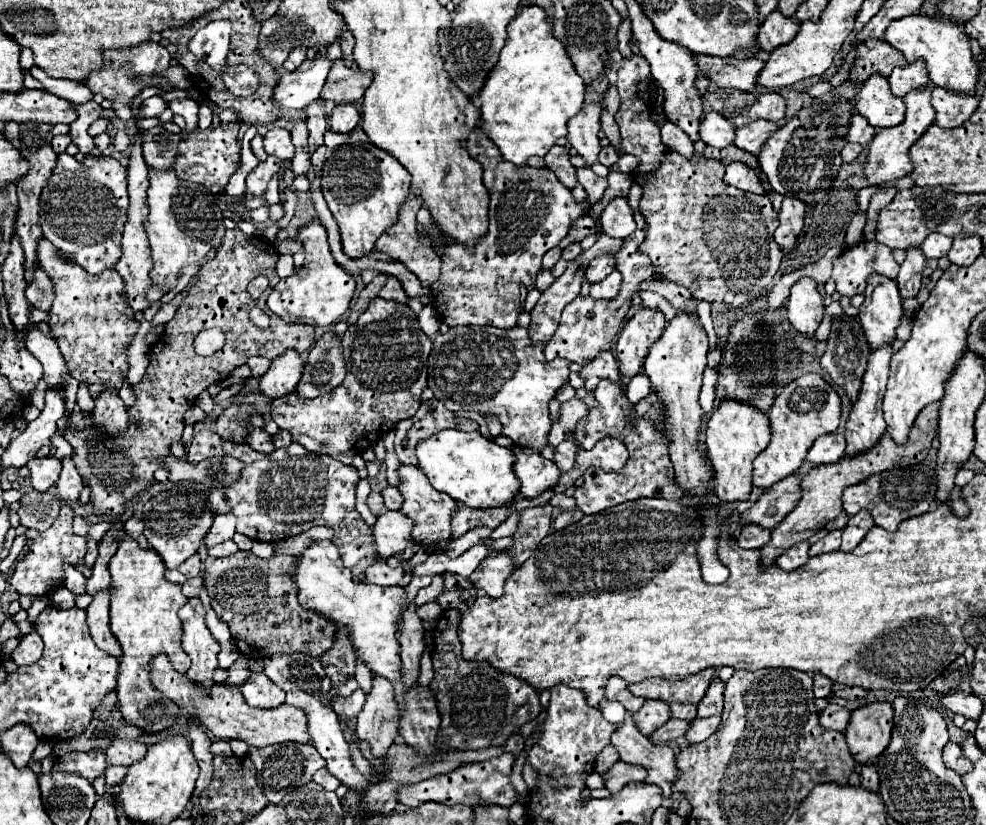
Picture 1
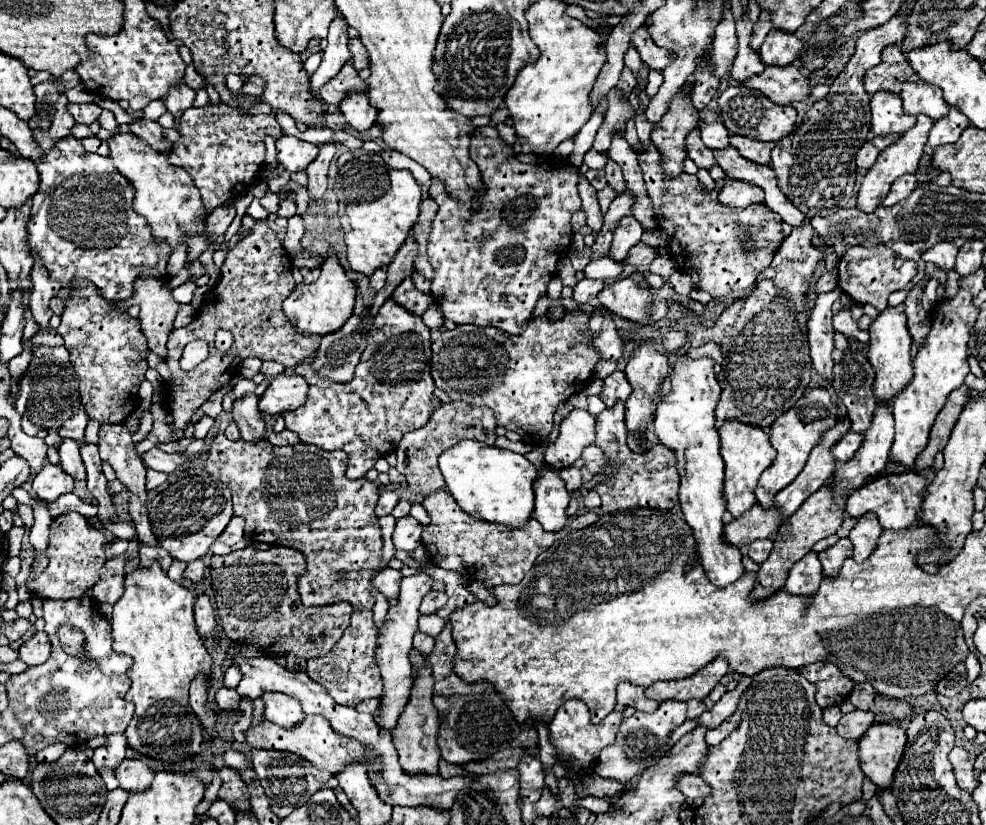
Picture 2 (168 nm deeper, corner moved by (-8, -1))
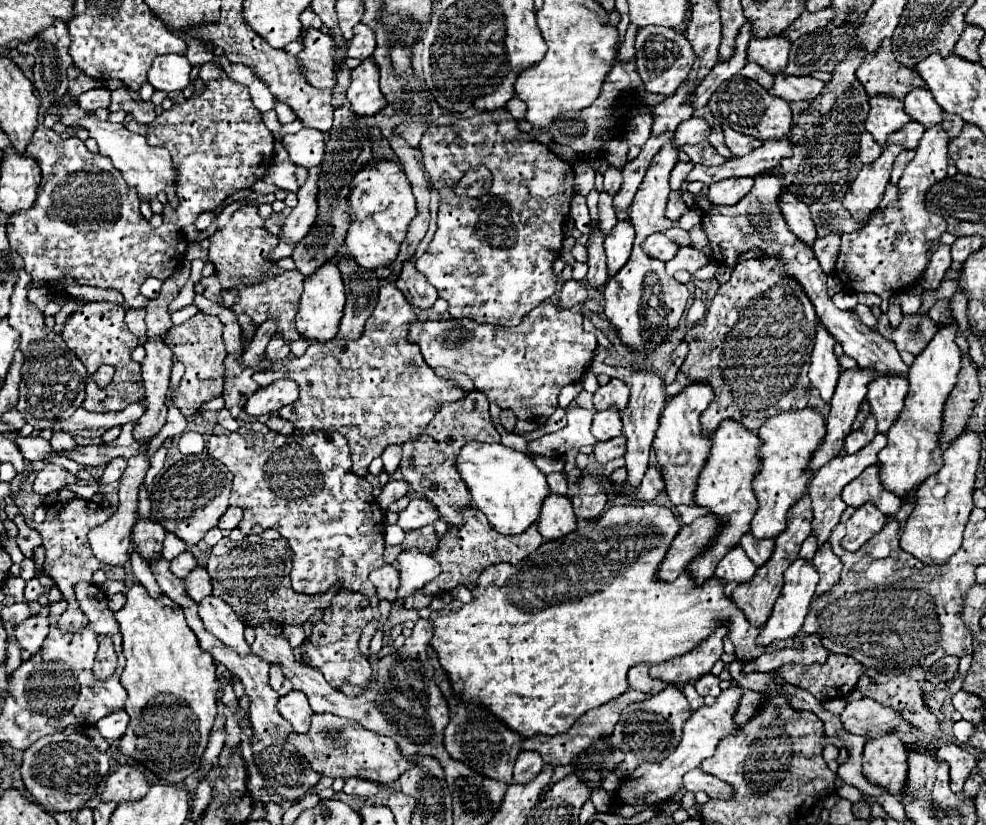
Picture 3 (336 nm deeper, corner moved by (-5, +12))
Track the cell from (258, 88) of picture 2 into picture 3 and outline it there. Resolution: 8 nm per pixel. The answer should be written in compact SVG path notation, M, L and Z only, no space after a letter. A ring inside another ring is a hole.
M210 62L200 68L200 78L205 82L202 93L190 97L186 104L164 110L148 124L150 132L146 134L150 146L164 146L170 152L178 170L178 208L164 204L162 210L164 222L172 222L178 228L192 226L198 214L214 210L234 192L252 188L256 180L268 174L268 166L274 160L274 136L254 108L247 87L228 78L220 66Z

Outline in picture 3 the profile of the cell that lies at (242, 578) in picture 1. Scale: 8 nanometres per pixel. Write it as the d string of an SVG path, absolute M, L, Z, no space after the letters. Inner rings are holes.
M246 536L238 542L222 538L212 548L206 568L210 572L214 586L212 594L228 602L238 616L242 616L242 610L248 610L254 624L262 624L266 620L276 620L282 626L286 624L304 626L306 622L316 624L337 593L335 586L323 594L311 596L298 594L292 590L290 586L292 550L284 538L266 540L262 536Z

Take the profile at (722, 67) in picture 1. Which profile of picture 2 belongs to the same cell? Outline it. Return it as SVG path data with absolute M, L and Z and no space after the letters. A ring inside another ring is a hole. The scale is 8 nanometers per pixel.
M795 65L789 67L765 67L761 75L743 81L745 87L761 91L777 105L789 105L809 97L809 81L801 75Z

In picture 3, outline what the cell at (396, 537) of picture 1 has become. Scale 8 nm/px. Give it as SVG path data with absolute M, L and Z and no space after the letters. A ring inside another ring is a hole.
M412 498L408 508L398 514L398 526L406 532L406 530L424 528L428 524L434 524L438 518L440 514L432 502L428 502L426 498Z

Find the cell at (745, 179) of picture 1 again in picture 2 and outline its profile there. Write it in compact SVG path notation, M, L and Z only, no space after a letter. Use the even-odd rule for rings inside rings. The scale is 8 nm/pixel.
M727 179L725 187L719 193L719 201L731 207L749 207L751 203L761 203L765 199L765 193L761 187L753 183L741 183L735 179Z

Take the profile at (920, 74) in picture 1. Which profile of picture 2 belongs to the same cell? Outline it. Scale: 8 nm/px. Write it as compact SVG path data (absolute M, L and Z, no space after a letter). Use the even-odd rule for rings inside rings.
M905 81L901 89L901 99L903 99L903 109L907 115L925 113L933 121L947 115L947 105L943 103L943 91L931 83Z

